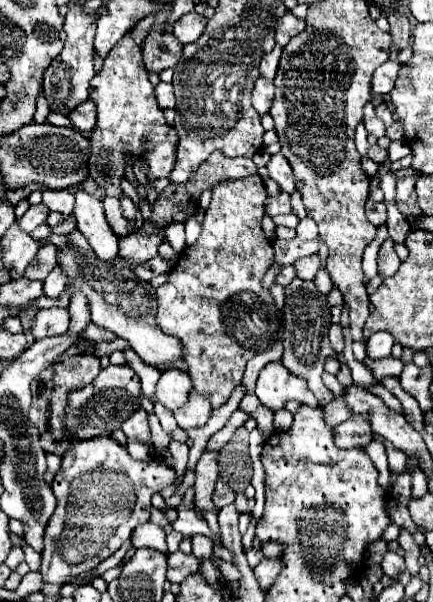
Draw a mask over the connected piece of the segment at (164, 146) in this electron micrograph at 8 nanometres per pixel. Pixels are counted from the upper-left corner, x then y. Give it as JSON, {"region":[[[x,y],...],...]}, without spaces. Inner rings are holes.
{"region":[[[125,34],[105,58],[101,72],[91,80],[89,98],[97,106],[97,126],[89,136],[89,178],[105,188],[105,196],[121,198],[121,180],[125,178],[127,156],[131,156],[129,164],[133,164],[135,158],[141,158],[147,164],[145,176],[151,186],[155,180],[167,178],[171,174],[175,166],[177,134],[173,134],[173,128],[163,116],[163,110],[157,106],[153,84],[149,82],[141,60],[141,48],[133,42],[131,34]]]}

